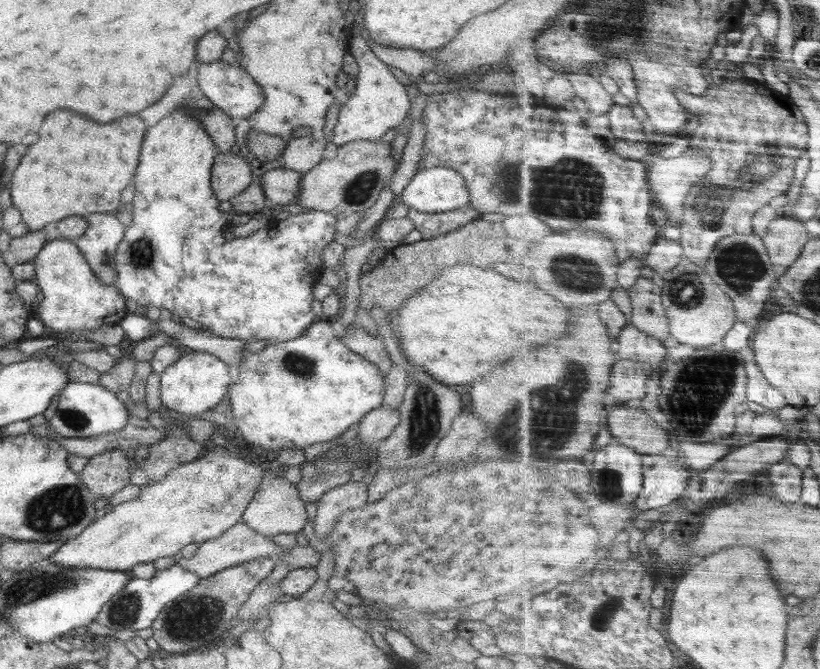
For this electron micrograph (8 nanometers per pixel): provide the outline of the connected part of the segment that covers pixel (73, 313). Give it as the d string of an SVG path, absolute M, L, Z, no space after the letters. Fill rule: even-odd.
M63 238L47 242L32 262L35 265L34 282L42 292L42 302L38 305L36 316L57 334L119 324L128 314L126 297L117 287L104 286L99 282L74 242Z

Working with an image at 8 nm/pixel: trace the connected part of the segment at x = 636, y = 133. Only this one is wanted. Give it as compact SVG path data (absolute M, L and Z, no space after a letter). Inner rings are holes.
M616 104L610 112L607 113L610 118L611 128L614 128L613 133L616 132L615 136L618 139L630 140L632 142L648 142L648 128L647 123L640 122L634 112L632 112L632 106ZM644 124L644 126L642 126Z

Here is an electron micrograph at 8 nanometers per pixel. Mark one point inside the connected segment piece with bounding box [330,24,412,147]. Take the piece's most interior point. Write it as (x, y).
(379, 103)

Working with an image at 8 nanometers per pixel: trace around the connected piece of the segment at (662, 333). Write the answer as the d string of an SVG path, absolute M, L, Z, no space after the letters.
M640 279L628 291L633 305L633 324L662 342L668 340L672 336L672 324L663 303L662 289L652 279Z

